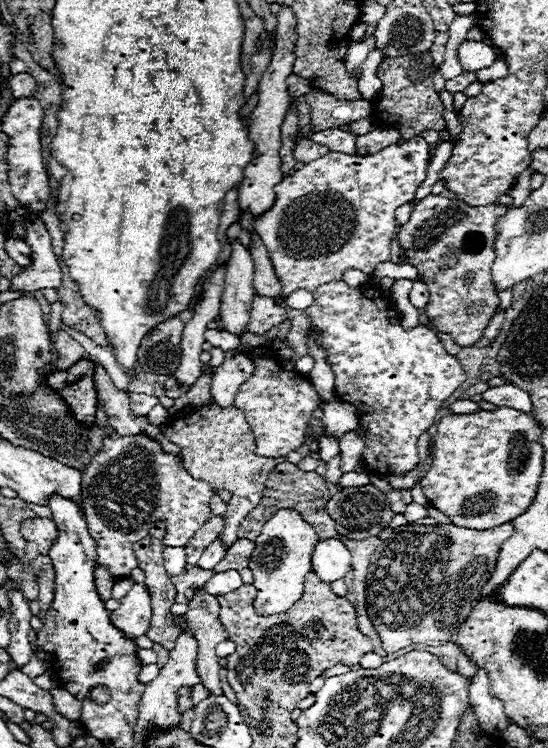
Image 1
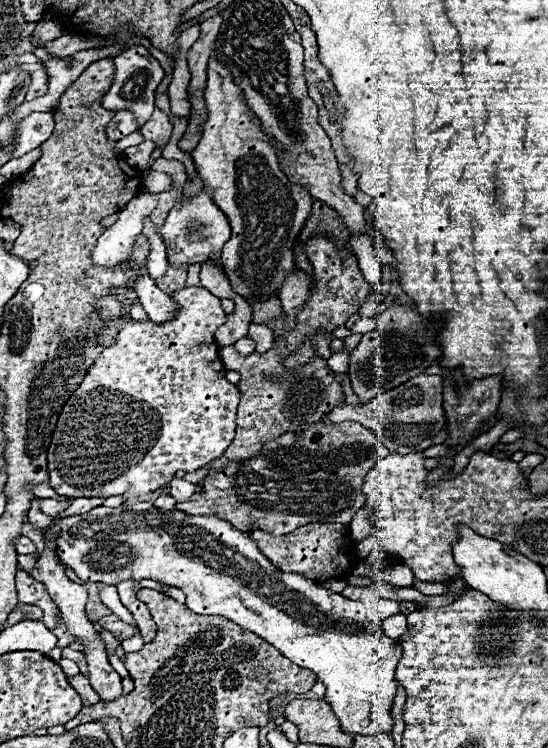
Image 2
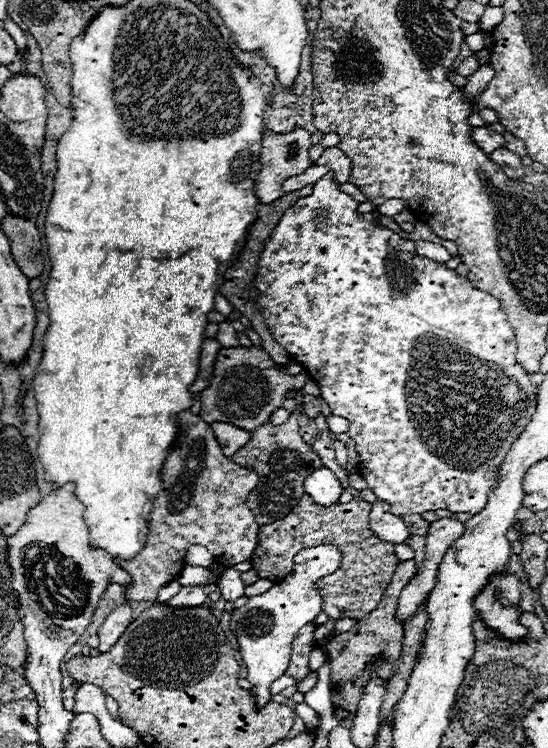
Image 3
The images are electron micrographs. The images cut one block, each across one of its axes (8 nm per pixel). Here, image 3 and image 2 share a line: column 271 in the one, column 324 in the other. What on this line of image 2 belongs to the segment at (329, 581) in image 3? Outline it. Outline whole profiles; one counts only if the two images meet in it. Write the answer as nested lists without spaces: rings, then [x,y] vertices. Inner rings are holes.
[[[306,524],[288,536],[268,536],[266,532],[254,530],[250,532],[250,538],[280,572],[294,572],[308,580],[324,582],[330,578],[342,580],[358,560],[354,542],[346,532],[348,528],[342,524]]]

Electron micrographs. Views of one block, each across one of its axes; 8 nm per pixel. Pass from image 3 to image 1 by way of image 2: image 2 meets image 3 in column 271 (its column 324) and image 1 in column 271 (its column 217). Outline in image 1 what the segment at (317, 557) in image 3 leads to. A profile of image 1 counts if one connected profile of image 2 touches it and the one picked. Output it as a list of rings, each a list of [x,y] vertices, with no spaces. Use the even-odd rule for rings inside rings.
[[[282,508],[264,524],[260,536],[254,542],[256,548],[248,566],[254,572],[254,608],[260,616],[286,612],[296,600],[302,598],[304,576],[312,570],[312,564],[308,566],[308,558],[312,556],[318,540],[320,538],[314,532],[314,528],[308,522],[304,522],[296,510],[290,508]]]

